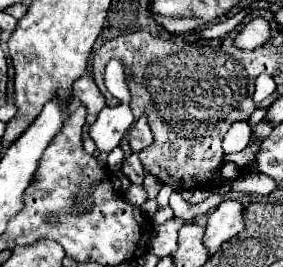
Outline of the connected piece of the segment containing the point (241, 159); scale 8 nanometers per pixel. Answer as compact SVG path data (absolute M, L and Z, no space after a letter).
M256 143L248 145L248 149L244 149L244 151L240 151L240 153L234 153L234 155L225 155L223 164L226 164L227 162L234 162L236 165L238 165L238 167L244 167L244 165L248 165L248 163L252 163L252 161L256 159L254 149L258 149L258 147L256 147Z

